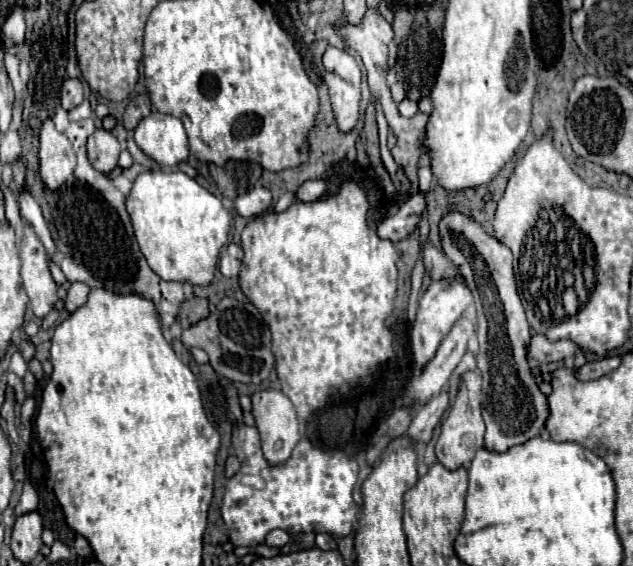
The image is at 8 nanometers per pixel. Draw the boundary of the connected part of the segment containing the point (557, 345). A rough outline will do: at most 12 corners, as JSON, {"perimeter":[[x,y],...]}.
{"perimeter":[[532,333],[528,359],[562,361],[578,347]]}

